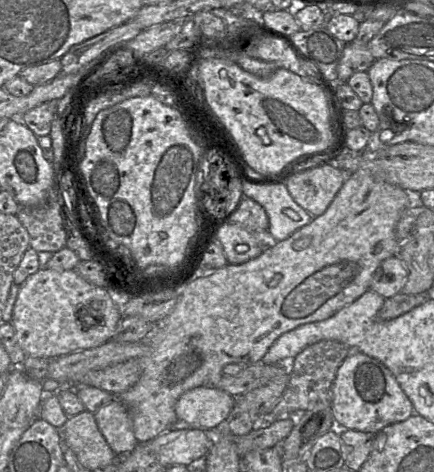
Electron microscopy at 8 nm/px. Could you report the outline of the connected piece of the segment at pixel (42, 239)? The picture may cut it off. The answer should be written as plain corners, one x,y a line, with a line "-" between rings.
58,202
47,206
20,207
16,214
37,252
55,253
66,246
66,232

